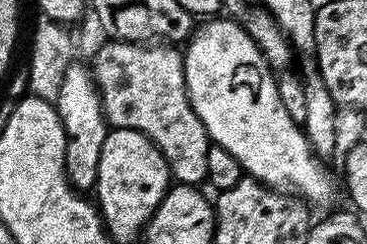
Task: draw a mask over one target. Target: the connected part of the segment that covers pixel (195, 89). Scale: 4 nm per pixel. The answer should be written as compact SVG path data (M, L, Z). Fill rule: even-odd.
M210 18L199 23L184 48L184 78L192 110L200 122L204 122L204 130L211 141L228 150L228 154L240 162L243 173L249 179L259 180L277 192L293 194L310 206L328 203L334 196L334 180L325 168L327 165L320 162L310 148L303 125L296 123L288 110L284 110L284 102L280 102L278 93L278 81L270 63L262 57L256 42L237 20L222 19Z

